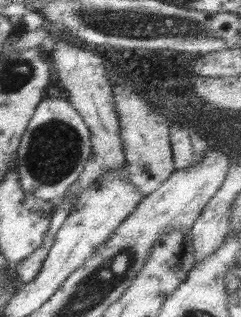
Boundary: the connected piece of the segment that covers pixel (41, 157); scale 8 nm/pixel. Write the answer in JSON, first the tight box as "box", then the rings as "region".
{"box":[17,98,91,201],"region":[[[60,98],[42,100],[22,135],[17,150],[20,185],[42,201],[60,200],[78,180],[91,153],[91,133],[70,102]]]}

